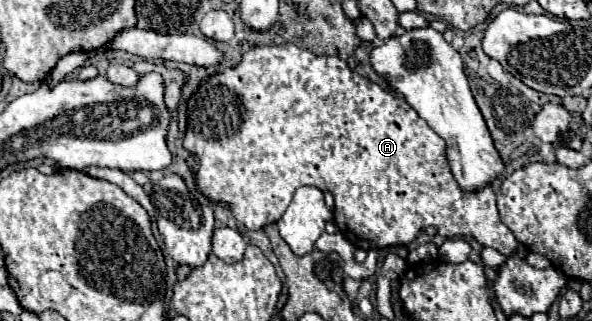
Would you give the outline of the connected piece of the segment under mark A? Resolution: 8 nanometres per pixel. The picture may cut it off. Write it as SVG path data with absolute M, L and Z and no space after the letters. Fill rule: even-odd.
M293 43L255 45L243 53L237 67L205 77L187 101L187 107L189 123L183 147L199 159L197 187L211 201L229 205L233 217L249 231L277 223L291 203L293 193L303 185L311 185L333 195L333 215L339 233L363 251L409 245L419 231L429 225L437 227L445 239L471 235L483 247L491 247L505 257L511 257L523 247L501 223L493 187L483 185L475 191L461 189L449 169L445 141L401 95L393 95L351 71L339 57L315 55ZM243 93L249 93L249 105ZM213 103L219 105L219 109L211 117L209 107L215 107Z

